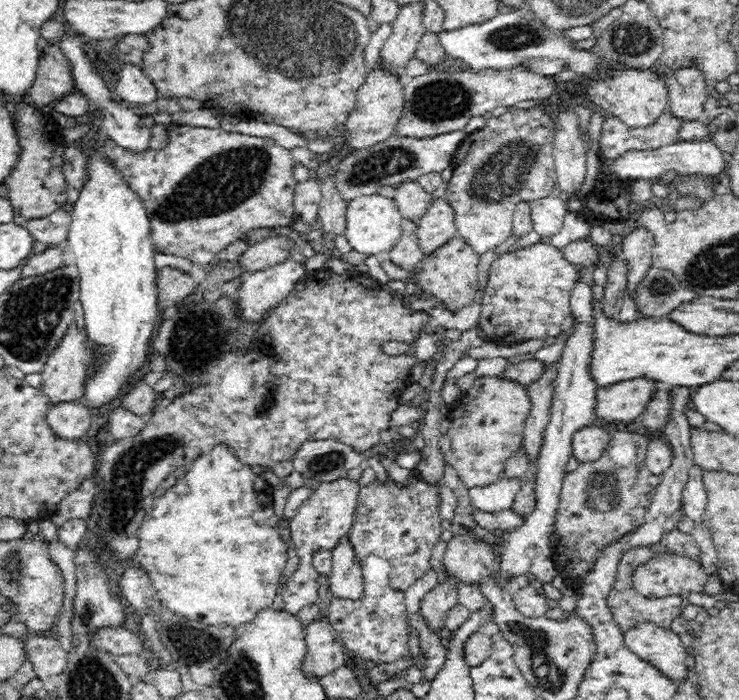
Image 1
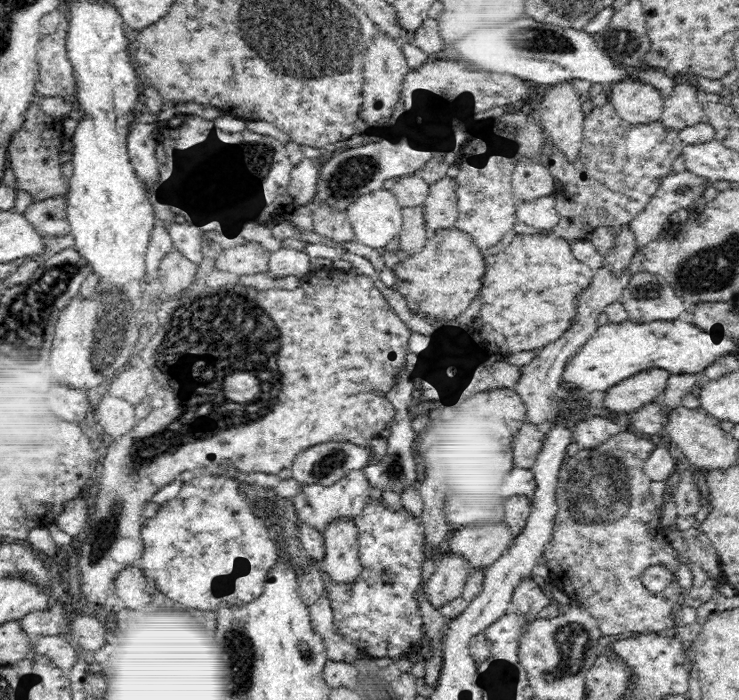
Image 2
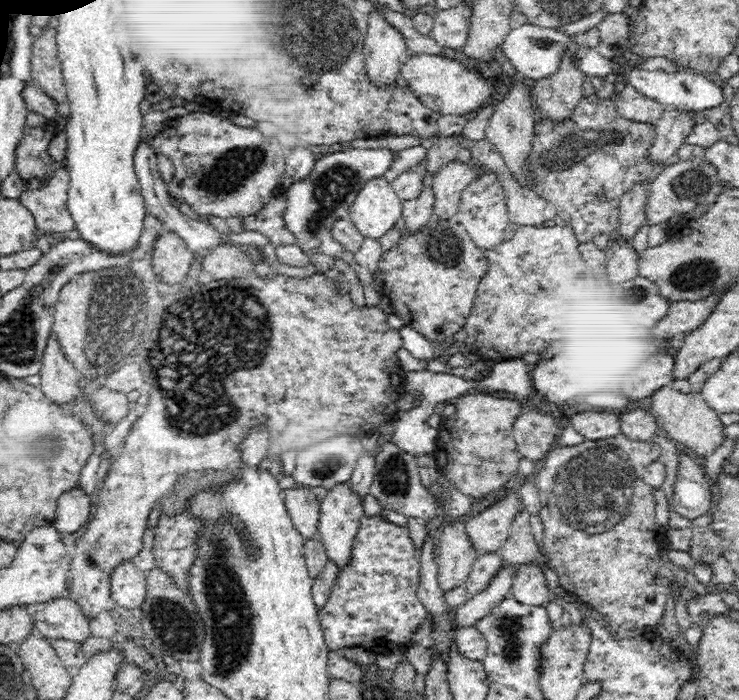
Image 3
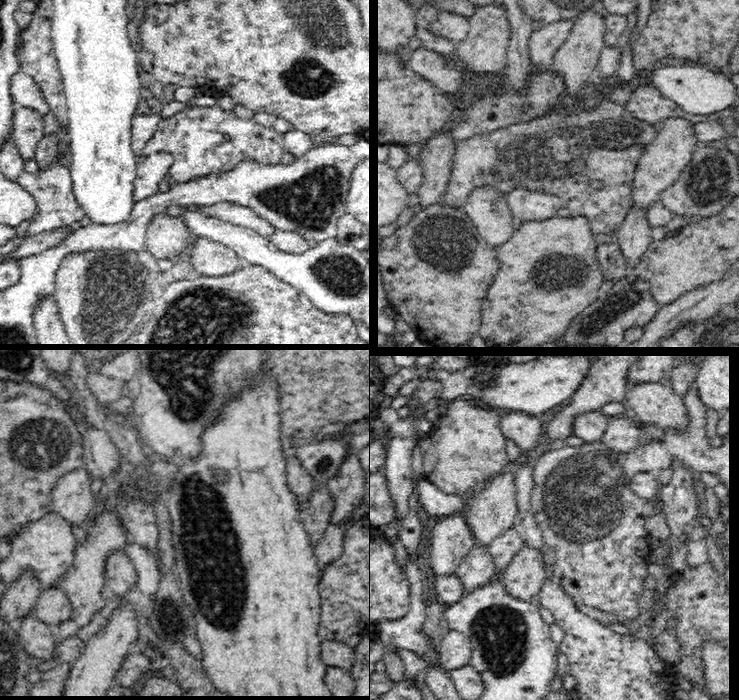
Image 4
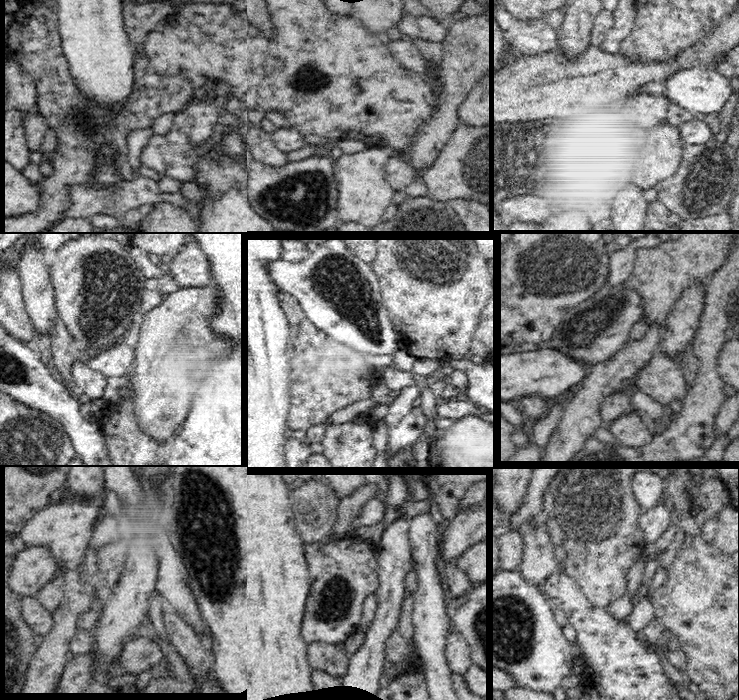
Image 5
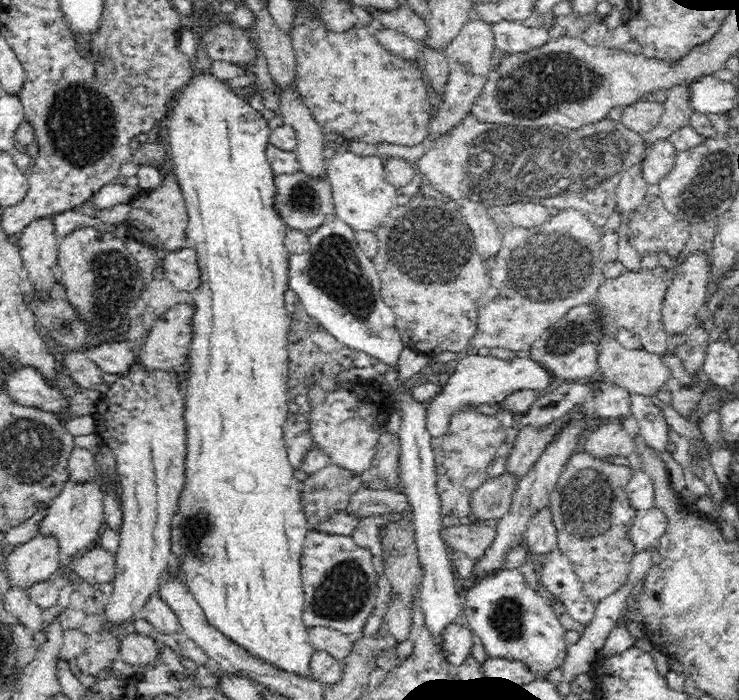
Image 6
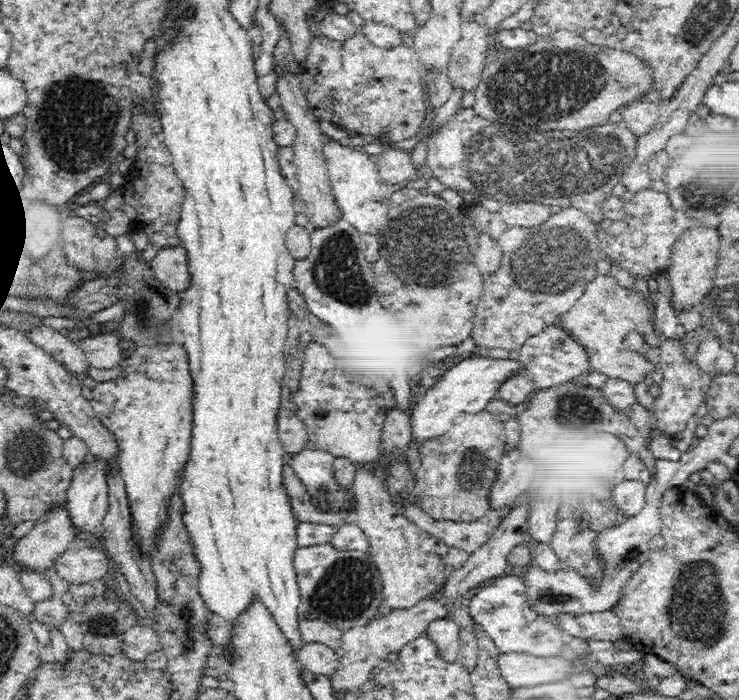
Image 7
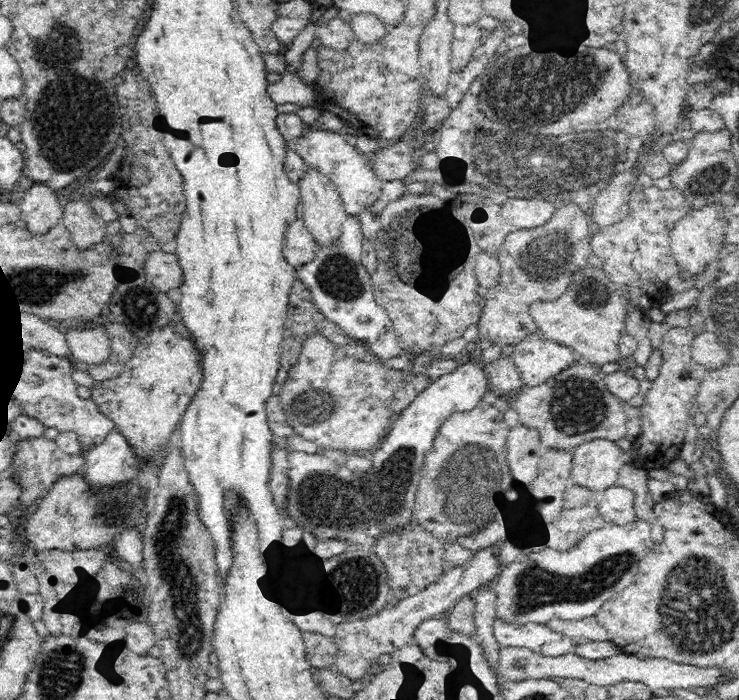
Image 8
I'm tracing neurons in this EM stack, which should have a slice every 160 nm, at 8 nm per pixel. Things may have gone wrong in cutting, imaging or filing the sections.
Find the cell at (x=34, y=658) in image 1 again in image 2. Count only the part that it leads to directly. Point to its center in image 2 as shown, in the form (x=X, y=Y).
(x=62, y=653)

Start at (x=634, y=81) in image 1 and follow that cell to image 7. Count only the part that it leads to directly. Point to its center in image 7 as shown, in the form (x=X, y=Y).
(x=641, y=119)

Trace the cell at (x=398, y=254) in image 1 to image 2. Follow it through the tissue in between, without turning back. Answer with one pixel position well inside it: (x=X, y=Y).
(x=414, y=233)

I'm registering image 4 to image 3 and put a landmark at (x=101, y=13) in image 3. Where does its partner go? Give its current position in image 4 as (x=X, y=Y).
(x=100, y=6)

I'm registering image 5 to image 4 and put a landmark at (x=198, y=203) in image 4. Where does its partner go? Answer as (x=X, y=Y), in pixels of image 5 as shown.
(x=203, y=208)

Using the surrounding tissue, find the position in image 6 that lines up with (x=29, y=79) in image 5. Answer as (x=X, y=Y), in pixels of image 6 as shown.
(x=25, y=81)

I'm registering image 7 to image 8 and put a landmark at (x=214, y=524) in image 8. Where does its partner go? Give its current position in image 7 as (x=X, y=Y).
(x=214, y=524)

